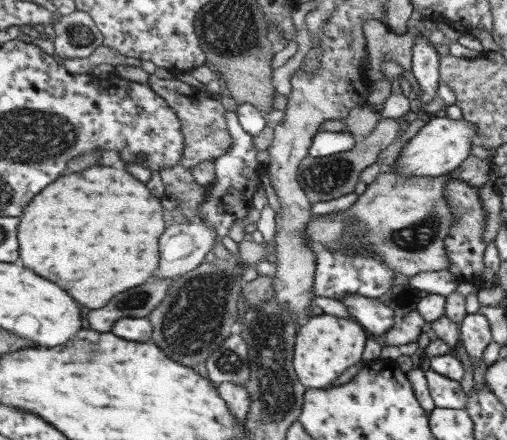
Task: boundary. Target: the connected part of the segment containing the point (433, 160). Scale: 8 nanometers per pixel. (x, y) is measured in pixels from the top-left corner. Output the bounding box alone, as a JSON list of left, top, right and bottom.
[394,116,477,178]

